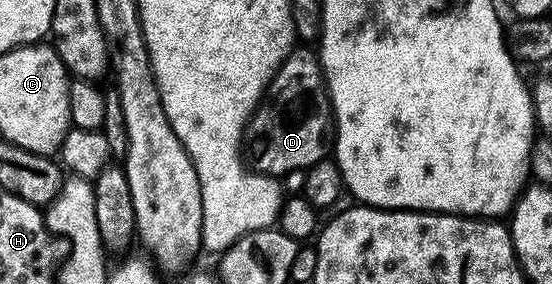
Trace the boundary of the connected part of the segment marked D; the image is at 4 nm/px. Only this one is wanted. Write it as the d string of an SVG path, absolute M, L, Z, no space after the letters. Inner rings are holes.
M296 49L284 60L284 64L277 69L276 76L268 85L259 107L252 113L242 140L242 151L246 156L246 163L251 170L273 177L287 176L289 171L303 172L314 166L319 159L325 158L324 130L329 130L333 122L334 112L332 100L328 97L328 89L324 81L324 68L320 66L320 57L312 49Z

